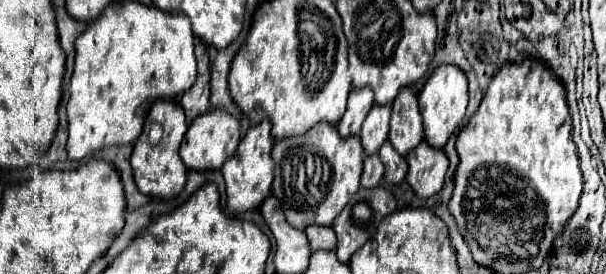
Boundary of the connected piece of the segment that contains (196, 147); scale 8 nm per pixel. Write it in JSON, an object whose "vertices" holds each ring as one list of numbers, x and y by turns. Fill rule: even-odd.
{"vertices":[[210,109,206,113,198,115,196,119,192,119,192,123,188,125,188,131,186,131,182,147,180,147,180,155,188,169,196,169,196,171,220,169,222,163,230,155,234,155,238,143,240,143,240,123,222,109]]}

